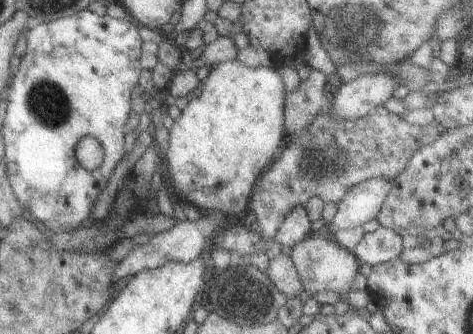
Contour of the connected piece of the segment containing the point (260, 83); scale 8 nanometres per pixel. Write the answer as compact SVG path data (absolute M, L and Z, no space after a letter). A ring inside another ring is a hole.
M236 59L218 63L210 67L210 71L202 81L199 82L199 88L195 94L188 98L188 103L180 111L180 116L173 121L172 127L168 131L168 147L163 151L161 163L163 164L163 173L165 182L168 185L169 192L179 202L191 204L198 211L220 211L224 213L224 218L231 215L238 215L242 211L247 211L246 205L248 204L248 197L252 193L253 186L256 184L257 178L269 167L269 164L275 159L274 153L278 151L278 145L283 137L283 107L284 97L286 91L282 84L280 75L270 67L252 67L248 68L238 63Z

